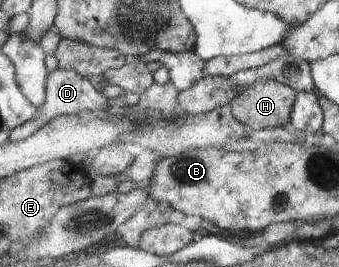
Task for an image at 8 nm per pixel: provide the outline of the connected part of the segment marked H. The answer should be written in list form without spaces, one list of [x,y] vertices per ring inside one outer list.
[[[258,81],[240,91],[231,104],[239,121],[252,131],[290,125],[298,91],[278,81]]]

